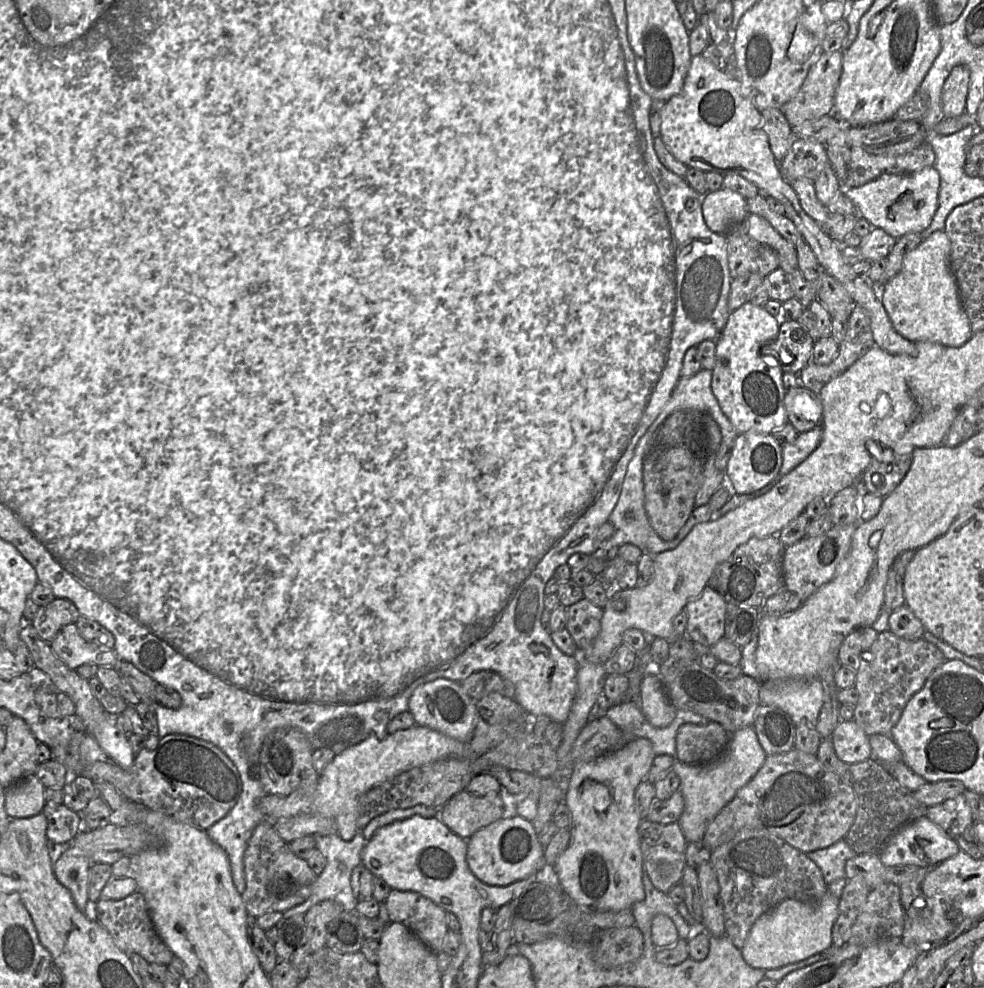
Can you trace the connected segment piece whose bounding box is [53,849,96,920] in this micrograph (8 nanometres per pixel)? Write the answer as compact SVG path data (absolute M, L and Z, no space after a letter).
M65 849L53 864L53 872L60 884L71 892L77 908L95 920L95 903L89 901L88 896L90 866L86 857Z

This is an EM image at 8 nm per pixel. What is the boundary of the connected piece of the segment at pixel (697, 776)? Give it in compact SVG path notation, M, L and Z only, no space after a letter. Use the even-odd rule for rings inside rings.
M747 726L731 734L725 753L711 763L691 765L674 760L673 770L680 778L679 790L685 801L684 812L678 823L689 843L702 843L712 820L755 776L766 758L753 726Z

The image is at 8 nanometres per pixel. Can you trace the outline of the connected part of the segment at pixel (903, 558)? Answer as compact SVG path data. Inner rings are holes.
M909 550L898 555L891 565L886 585L884 587L883 607L889 612L894 612L905 604L903 578L907 565L914 557L915 551Z

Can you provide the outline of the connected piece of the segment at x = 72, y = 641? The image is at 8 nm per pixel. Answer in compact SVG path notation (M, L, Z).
M76 624L62 627L50 642L51 649L70 669L77 669L83 664L95 664L116 669L120 661L117 653L101 651L87 642L80 634Z

